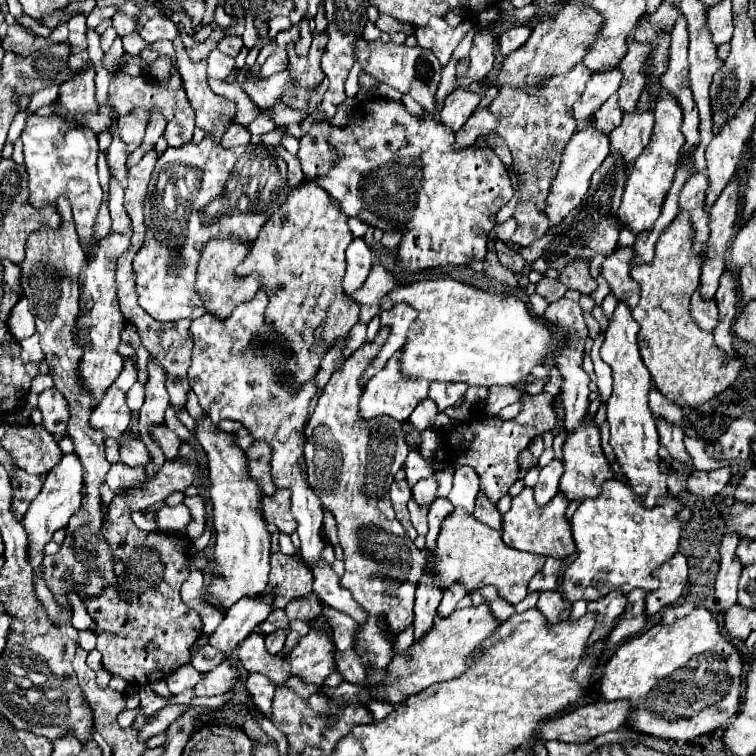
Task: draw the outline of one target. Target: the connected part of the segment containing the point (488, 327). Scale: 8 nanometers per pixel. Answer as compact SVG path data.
M434 279L434 281L416 281L410 285L400 285L384 297L392 305L406 303L418 311L416 321L408 329L406 343L402 347L400 371L406 379L426 379L442 383L466 383L480 387L494 385L518 385L528 377L532 367L542 365L546 355L558 349L556 339L550 335L546 323L532 315L518 297L498 297L488 291L474 289L454 279Z

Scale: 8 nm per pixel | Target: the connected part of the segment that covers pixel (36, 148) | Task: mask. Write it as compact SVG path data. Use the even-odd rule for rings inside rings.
M30 115L20 139L24 143L24 159L30 177L30 203L40 209L44 203L54 203L60 195L68 197L76 231L84 249L90 253L98 245L98 241L92 241L92 233L102 201L102 187L96 173L98 137L90 129L68 127L56 115Z

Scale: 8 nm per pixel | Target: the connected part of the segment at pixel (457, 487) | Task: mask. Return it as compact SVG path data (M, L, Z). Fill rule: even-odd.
M458 467L454 471L452 491L448 493L446 499L454 507L462 507L464 511L472 513L476 495L478 495L478 477L476 477L476 471L472 467Z

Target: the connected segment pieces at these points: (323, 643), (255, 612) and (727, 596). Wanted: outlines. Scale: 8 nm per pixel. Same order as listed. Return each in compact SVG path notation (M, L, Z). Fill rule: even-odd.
M312 627L306 637L288 655L290 675L300 677L304 683L322 685L324 679L336 671L334 645L322 627Z
M274 595L240 599L228 609L224 621L216 627L216 631L208 635L208 643L228 659L238 647L238 643L246 639L270 615L272 599Z
M726 535L720 543L720 569L714 585L714 599L720 611L726 611L736 603L736 589L742 573L742 565L734 553L736 547L738 547L738 537L734 535L732 537Z

